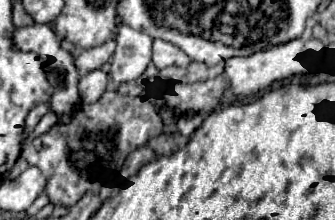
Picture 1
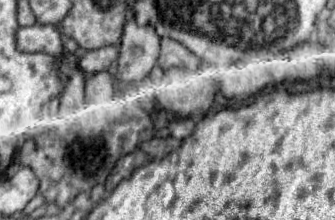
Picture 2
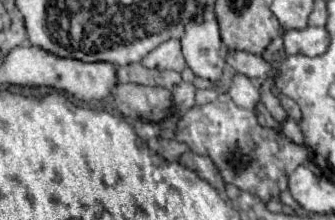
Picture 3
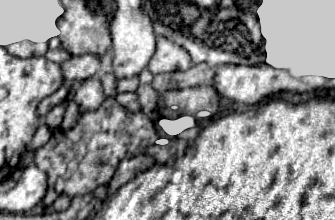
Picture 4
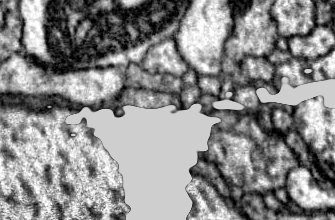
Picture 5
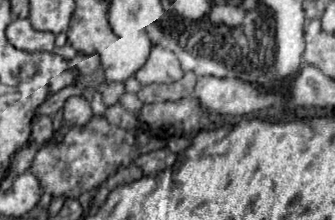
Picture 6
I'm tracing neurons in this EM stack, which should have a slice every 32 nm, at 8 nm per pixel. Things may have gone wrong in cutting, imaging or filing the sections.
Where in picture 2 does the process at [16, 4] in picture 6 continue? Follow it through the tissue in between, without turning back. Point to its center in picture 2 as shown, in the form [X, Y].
[24, 17]

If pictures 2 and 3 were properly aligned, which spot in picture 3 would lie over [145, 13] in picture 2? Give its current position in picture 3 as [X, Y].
[196, 14]

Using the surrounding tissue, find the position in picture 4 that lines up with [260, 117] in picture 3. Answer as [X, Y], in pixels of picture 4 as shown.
[74, 117]

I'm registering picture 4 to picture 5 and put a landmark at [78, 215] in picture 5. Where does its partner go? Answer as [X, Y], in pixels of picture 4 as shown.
[256, 215]

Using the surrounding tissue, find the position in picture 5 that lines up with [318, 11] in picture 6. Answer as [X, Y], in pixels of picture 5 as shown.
[6, 4]

